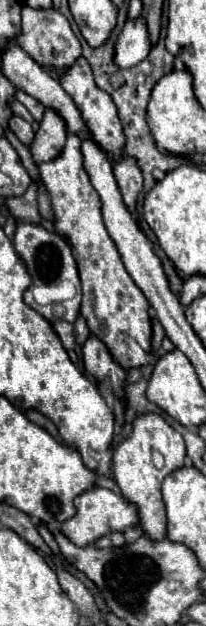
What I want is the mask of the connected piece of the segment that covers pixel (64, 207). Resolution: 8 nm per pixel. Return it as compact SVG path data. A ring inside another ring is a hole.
M68 134L62 154L52 162L40 164L40 176L52 198L52 210L56 216L54 228L60 236L68 236L72 242L72 254L76 258L78 274L82 280L80 314L86 318L90 332L108 346L110 354L124 370L150 364L154 360L150 352L150 304L126 272L120 252L106 232L100 212L100 196L90 184L88 172L84 168L80 136Z

